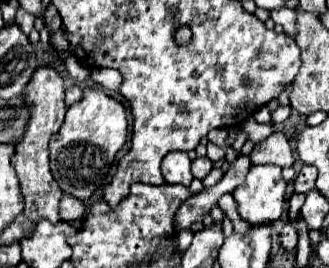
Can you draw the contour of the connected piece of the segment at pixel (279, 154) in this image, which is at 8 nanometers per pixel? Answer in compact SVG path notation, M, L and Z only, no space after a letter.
M282 132L270 134L266 140L258 142L254 150L250 152L250 162L256 164L276 164L280 168L288 168L294 164L292 148L288 144L288 138Z

